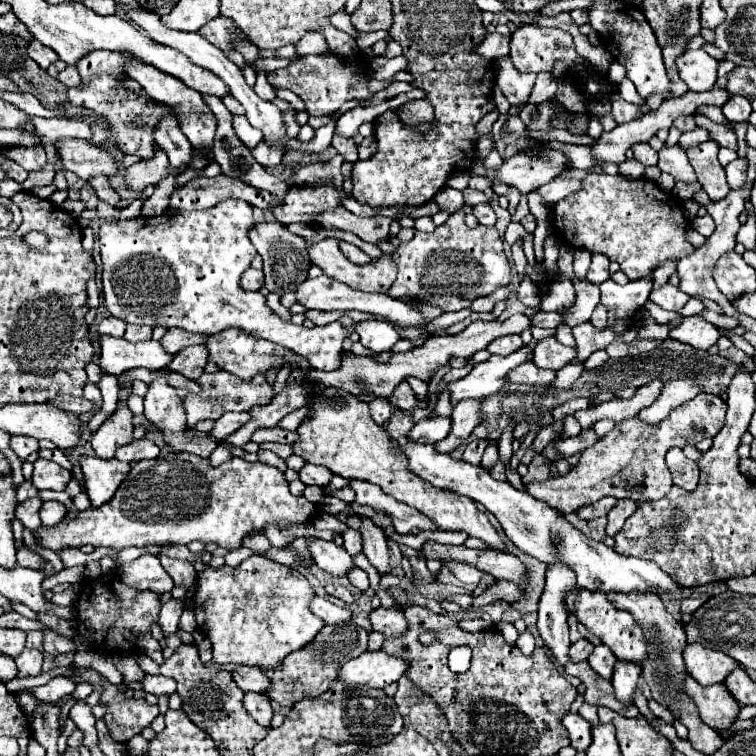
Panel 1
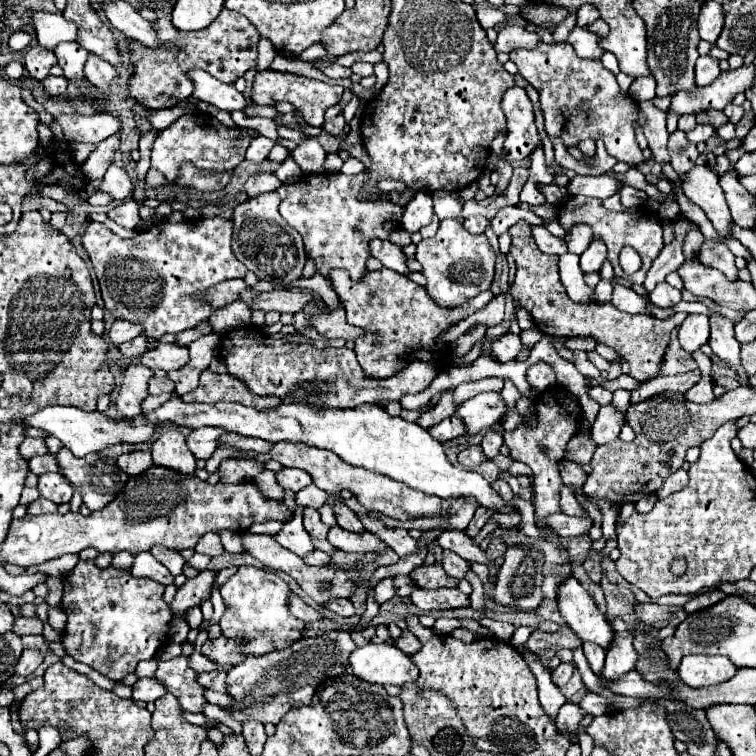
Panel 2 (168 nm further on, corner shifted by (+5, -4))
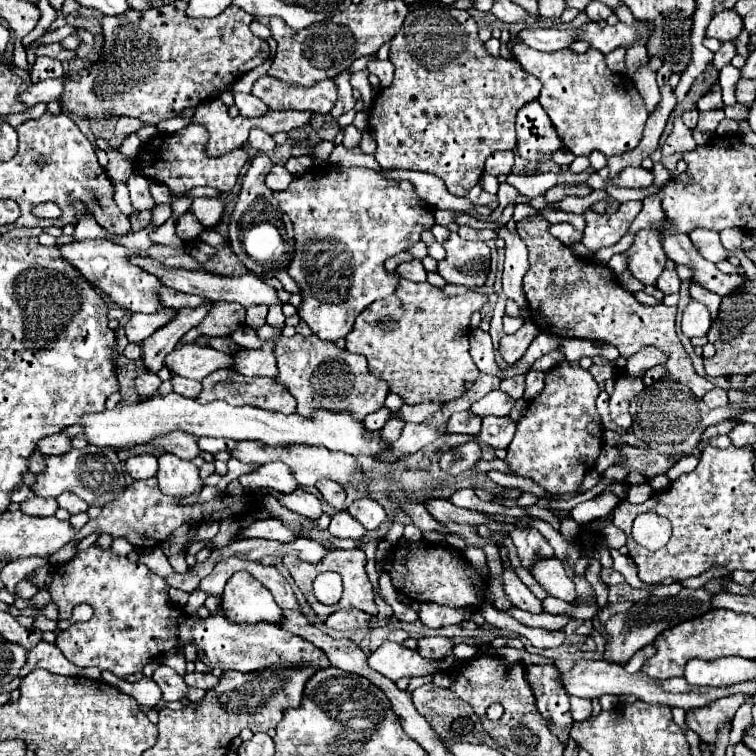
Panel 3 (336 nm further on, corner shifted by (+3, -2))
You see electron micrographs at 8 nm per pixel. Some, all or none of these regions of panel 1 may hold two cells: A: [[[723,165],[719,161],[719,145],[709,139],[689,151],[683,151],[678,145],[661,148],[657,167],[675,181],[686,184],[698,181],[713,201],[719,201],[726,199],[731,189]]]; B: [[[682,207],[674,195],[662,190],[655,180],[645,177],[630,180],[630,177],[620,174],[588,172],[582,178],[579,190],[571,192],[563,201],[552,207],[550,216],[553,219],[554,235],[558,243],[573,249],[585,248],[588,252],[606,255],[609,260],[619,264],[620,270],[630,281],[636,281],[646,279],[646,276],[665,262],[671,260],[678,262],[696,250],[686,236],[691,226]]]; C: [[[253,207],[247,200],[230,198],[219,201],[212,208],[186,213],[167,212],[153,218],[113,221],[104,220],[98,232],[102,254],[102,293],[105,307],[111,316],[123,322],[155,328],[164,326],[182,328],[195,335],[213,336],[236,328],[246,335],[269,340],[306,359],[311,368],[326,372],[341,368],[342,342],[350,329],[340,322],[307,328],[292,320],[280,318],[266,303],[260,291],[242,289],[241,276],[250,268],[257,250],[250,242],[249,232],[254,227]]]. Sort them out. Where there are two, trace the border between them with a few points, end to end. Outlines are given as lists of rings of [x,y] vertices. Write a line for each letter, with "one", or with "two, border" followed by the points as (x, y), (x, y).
A: two, border (687, 151), (687, 160), (695, 171), (698, 180)
B: one
C: one

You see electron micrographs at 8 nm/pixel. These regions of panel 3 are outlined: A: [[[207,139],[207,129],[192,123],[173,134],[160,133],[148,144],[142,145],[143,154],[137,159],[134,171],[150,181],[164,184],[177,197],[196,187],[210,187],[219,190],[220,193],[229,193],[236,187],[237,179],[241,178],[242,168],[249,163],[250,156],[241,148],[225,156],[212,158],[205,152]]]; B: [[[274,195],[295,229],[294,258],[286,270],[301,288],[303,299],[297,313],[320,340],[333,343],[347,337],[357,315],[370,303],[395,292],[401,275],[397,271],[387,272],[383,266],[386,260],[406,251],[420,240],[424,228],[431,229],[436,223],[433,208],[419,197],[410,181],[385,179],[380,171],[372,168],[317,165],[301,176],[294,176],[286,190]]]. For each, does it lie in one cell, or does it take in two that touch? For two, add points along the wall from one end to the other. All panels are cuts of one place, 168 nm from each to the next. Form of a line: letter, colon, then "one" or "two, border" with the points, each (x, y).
A: one
B: one

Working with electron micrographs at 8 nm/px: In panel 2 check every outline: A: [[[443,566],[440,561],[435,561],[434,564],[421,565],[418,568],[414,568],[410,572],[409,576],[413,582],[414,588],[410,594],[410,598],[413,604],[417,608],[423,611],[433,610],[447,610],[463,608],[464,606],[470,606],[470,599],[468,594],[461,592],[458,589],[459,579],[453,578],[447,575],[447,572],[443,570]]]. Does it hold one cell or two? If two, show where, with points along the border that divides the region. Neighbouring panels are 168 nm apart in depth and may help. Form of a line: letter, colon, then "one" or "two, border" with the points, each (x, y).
A: two, border (414, 586), (417, 585), (427, 589), (436, 587), (457, 588)

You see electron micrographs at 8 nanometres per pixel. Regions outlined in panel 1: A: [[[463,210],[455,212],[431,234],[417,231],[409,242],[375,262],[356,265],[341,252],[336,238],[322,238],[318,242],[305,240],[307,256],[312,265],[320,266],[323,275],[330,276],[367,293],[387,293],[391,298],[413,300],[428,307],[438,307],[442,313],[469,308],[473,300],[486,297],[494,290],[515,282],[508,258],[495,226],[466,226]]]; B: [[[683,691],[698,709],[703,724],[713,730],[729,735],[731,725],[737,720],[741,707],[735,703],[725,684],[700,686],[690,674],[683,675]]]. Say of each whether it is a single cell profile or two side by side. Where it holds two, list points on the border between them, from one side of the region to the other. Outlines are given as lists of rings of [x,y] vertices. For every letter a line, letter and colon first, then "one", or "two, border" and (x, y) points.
A: two, border (385, 257), (394, 264), (396, 271), (393, 282), (386, 290), (387, 292)
B: one

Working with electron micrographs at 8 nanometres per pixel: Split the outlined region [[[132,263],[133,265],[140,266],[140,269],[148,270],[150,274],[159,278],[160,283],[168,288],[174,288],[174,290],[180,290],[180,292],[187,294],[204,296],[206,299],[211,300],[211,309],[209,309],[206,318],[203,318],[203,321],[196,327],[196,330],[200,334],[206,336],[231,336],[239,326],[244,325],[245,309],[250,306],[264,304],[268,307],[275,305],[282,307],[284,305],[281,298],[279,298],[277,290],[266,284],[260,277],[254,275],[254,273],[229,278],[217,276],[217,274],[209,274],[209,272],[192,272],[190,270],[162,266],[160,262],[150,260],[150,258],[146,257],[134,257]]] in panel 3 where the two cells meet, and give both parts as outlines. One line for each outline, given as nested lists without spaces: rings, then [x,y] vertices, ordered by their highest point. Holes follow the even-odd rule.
[[[134,257],[132,263],[133,265],[140,266],[140,269],[148,270],[150,274],[159,278],[160,283],[164,286],[174,288],[174,290],[180,290],[180,292],[187,294],[204,296],[206,299],[211,300],[211,303],[219,301],[235,302],[240,304],[240,306],[244,306],[245,309],[250,306],[257,306],[257,304],[264,304],[268,307],[275,305],[282,307],[284,305],[281,298],[279,298],[277,290],[266,284],[260,277],[254,275],[254,273],[229,278],[217,276],[217,274],[209,274],[209,272],[192,272],[190,270],[162,266],[160,262],[150,260],[150,258],[146,257]]]
[[[214,302],[196,330],[200,334],[211,337],[231,336],[239,326],[244,325],[245,312],[244,306],[235,302]]]

